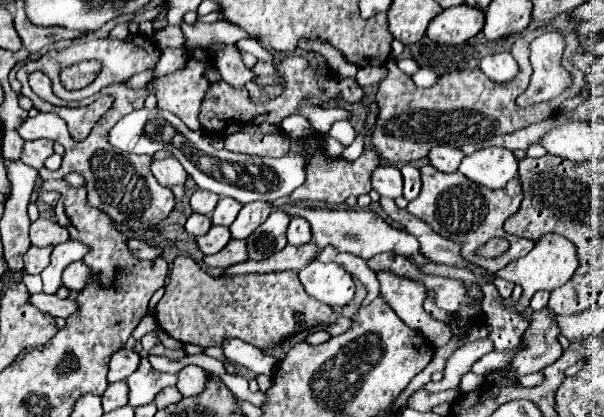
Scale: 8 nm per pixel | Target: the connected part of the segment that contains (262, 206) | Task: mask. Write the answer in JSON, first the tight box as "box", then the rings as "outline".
{"box":[230,203,272,239],"outline":[[[250,203],[244,205],[236,217],[236,221],[230,225],[230,235],[232,239],[246,239],[258,225],[262,225],[266,221],[266,217],[272,213],[270,211],[270,203]]]}

